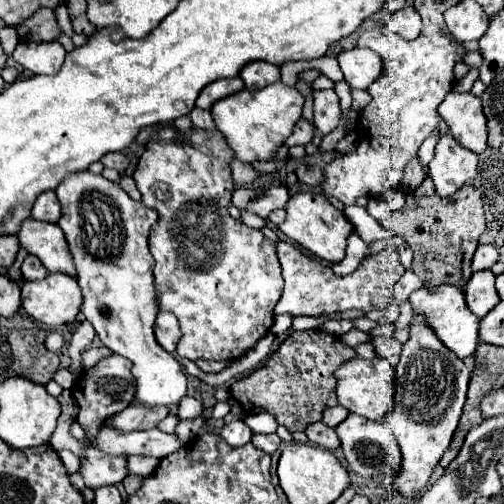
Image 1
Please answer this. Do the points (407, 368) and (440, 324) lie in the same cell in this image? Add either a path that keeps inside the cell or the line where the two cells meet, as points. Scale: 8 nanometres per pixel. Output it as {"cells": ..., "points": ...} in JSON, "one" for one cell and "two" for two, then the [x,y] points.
{"cells":"two","points":[[415,316],[422,316],[426,325],[430,327],[431,332],[434,332],[435,336],[452,353],[455,353],[458,359],[468,361]]}

